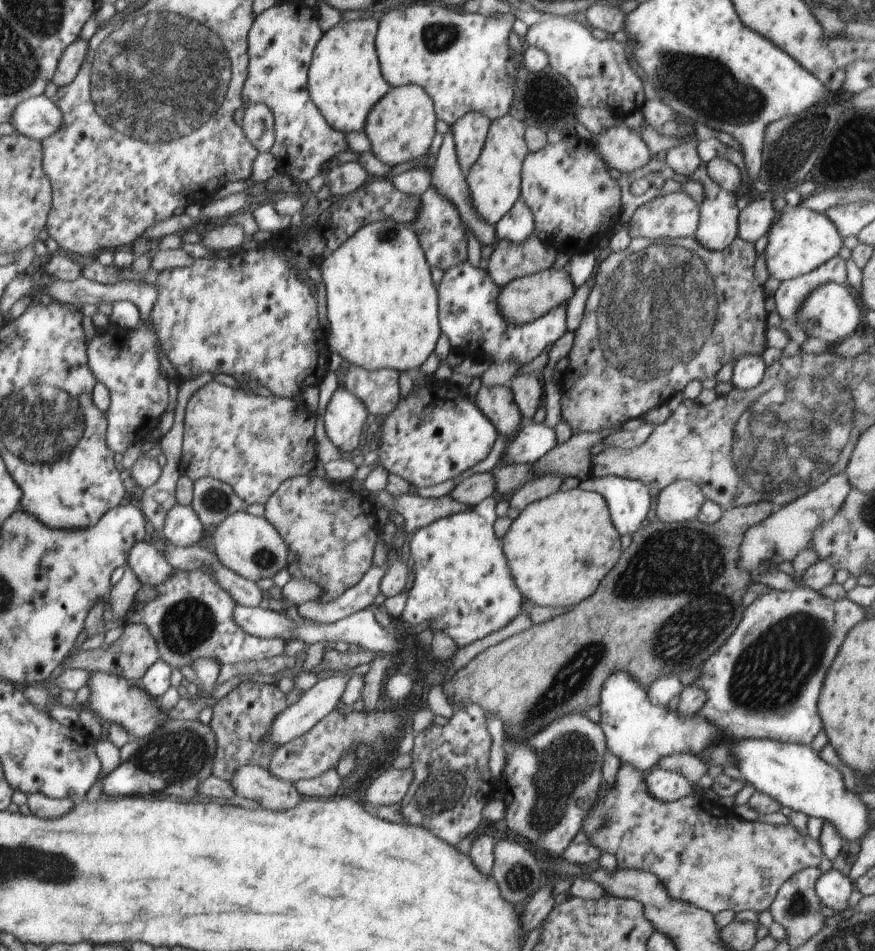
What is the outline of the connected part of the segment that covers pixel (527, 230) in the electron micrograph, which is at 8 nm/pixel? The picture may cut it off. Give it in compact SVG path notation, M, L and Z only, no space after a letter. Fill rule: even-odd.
M519 198L494 226L496 240L522 244L534 233L534 217L528 205Z

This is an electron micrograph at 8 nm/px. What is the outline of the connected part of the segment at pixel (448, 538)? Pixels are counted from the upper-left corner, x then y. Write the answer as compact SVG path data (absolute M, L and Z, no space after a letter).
M493 497L485 498L466 512L435 520L414 532L410 543L410 556L414 560L414 583L400 620L410 626L430 624L428 628L432 628L433 635L439 632L447 634L459 649L504 628L520 614L524 596L512 580L512 572L502 548L503 540L497 538L494 532L496 504Z

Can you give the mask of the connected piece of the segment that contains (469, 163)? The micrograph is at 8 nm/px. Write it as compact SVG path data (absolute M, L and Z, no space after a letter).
M468 112L450 126L454 138L454 150L460 170L464 174L476 164L482 152L491 120L480 112Z

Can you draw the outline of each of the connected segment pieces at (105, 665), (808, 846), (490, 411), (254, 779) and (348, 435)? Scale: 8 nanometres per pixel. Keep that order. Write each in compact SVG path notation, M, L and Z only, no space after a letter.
M130 622L124 625L121 636L113 643L106 644L96 649L78 652L69 658L69 667L88 670L88 672L106 672L122 676L124 680L139 682L147 674L148 668L159 660L159 647L155 637L142 622Z
M621 764L614 786L603 788L583 819L580 831L587 833L589 843L600 852L617 857L620 870L651 872L666 886L672 898L690 902L712 915L726 910L764 912L788 878L802 869L820 867L825 861L820 843L810 835L800 834L791 823L774 825L745 820L732 807L726 808L697 793L672 802L656 800L648 792L642 772L630 764Z
M482 384L476 394L475 404L492 421L498 434L506 436L510 442L525 424L509 385Z
M243 766L229 782L238 796L250 798L270 810L286 810L300 804L304 797L294 783L272 776L269 769L261 766Z
M338 386L333 392L324 414L324 429L332 444L344 452L357 453L368 443L366 434L366 406Z

